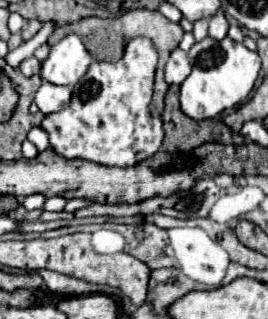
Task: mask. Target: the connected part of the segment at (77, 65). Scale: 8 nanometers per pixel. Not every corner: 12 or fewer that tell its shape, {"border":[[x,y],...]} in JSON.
{"border":[[77,35],[51,47],[41,77],[75,85],[93,63]]}

